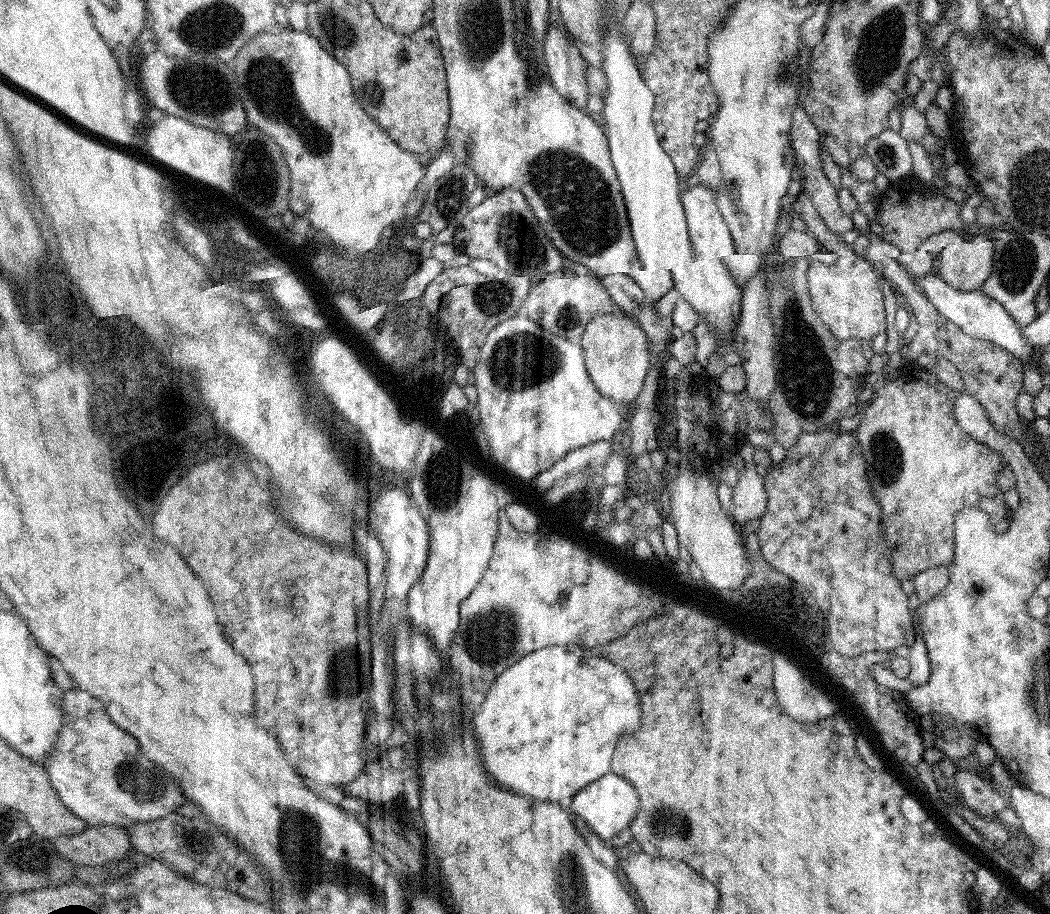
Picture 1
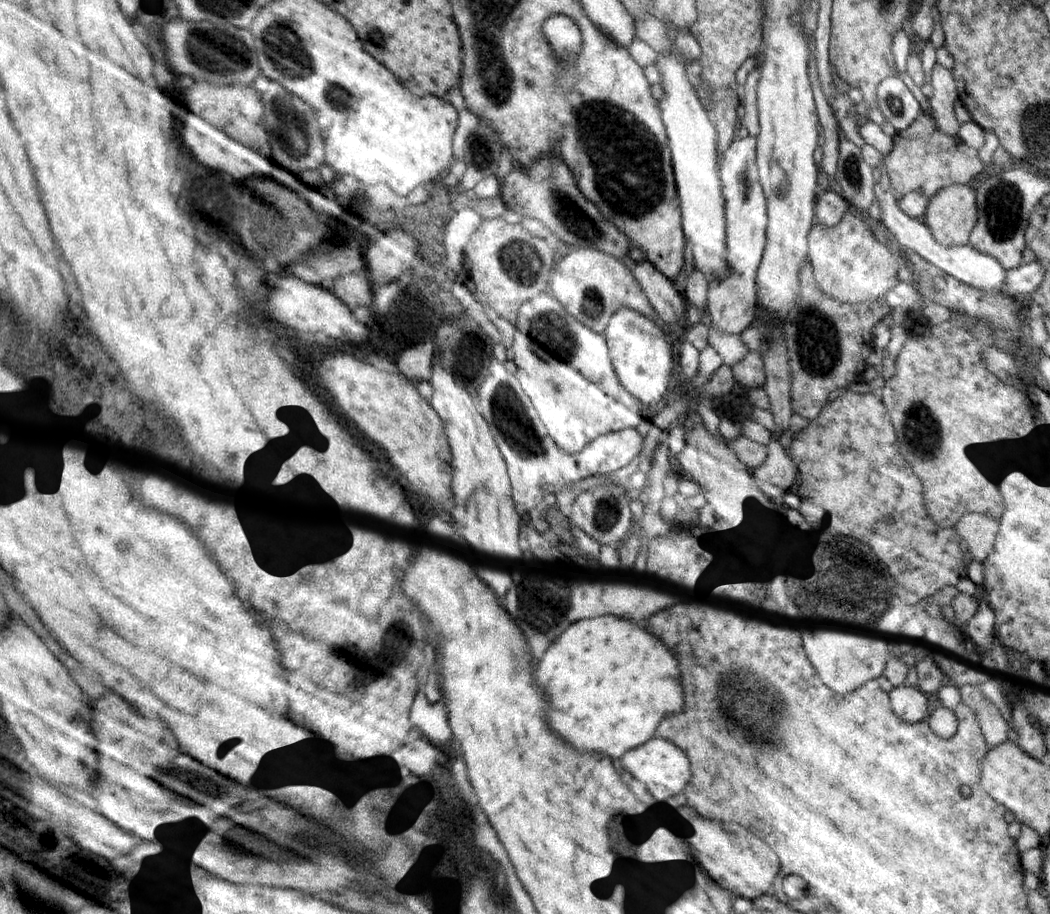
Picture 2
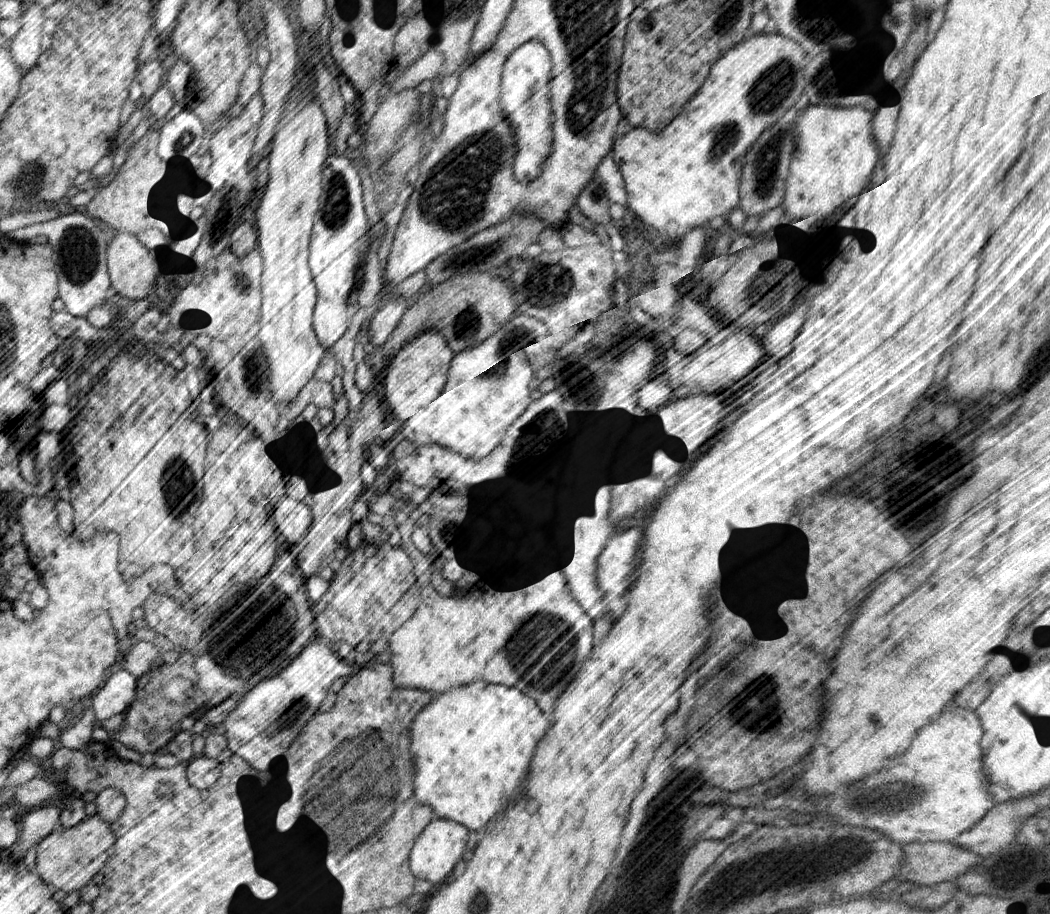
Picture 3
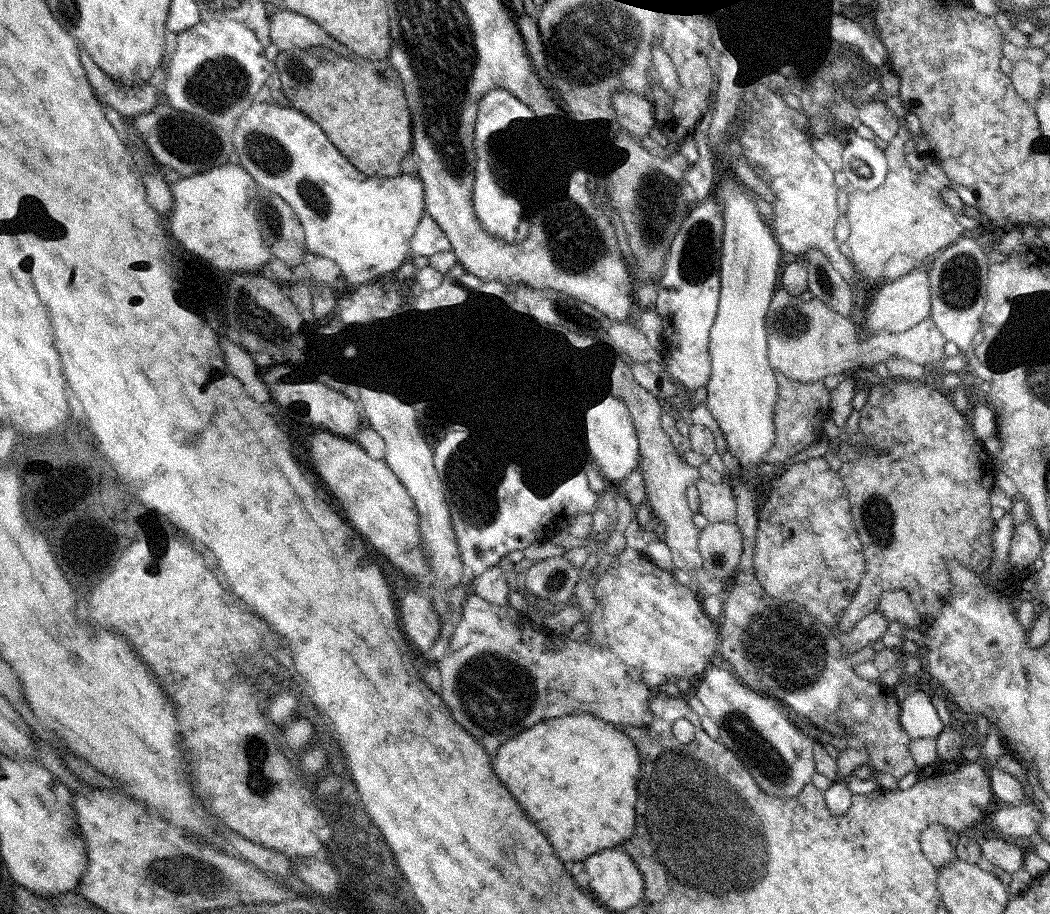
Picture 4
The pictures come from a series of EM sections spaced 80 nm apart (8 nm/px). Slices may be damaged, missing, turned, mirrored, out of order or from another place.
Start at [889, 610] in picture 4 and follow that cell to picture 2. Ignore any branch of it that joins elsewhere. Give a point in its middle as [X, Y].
[979, 531]

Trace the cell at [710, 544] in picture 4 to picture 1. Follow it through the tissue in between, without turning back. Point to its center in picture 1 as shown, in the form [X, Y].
[749, 500]

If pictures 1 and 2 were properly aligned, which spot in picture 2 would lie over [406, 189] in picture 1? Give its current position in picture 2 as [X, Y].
[432, 136]

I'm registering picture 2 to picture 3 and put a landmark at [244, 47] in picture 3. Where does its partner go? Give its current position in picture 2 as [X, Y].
[837, 13]

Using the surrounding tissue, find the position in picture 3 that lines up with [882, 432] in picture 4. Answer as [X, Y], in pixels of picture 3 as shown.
[162, 402]

